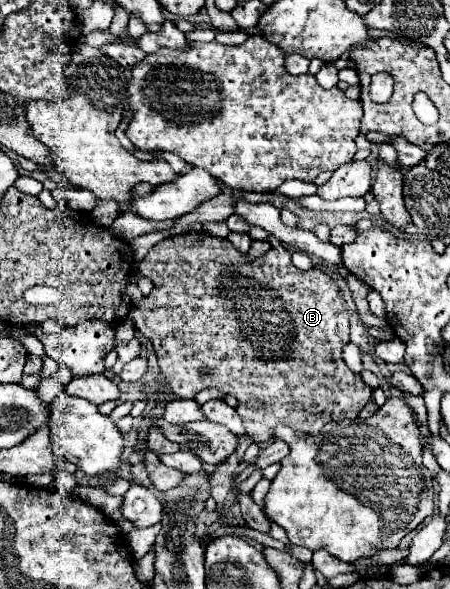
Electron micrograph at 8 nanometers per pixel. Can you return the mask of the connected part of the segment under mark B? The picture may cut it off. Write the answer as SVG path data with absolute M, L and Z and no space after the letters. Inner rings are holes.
M181 233L181 235L175 235L175 237L159 241L145 255L145 259L137 263L133 275L135 277L139 277L139 275L149 277L155 283L151 295L147 295L141 303L137 303L131 309L129 319L133 319L135 327L153 343L155 355L159 359L159 369L161 369L163 385L169 389L169 391L165 391L167 395L175 395L179 399L187 399L187 397L193 399L201 389L213 387L213 389L219 389L219 391L225 391L225 393L237 397L239 399L237 413L243 419L245 431L247 431L249 437L253 437L253 441L267 441L267 439L271 439L273 437L273 429L281 427L281 425L287 425L291 429L315 435L315 433L319 433L323 429L323 425L327 425L331 421L357 419L359 411L369 403L369 399L371 399L371 387L365 385L361 377L357 377L355 373L351 373L351 369L345 365L345 361L341 357L341 347L349 343L349 311L347 311L345 299L341 295L341 289L321 269L299 271L291 263L291 253L283 245L273 247L267 255L263 255L261 259L255 259L253 263L249 263L247 257L241 255L237 249L233 249L233 245L227 239L217 239L217 237L209 235L209 233ZM201 367L207 367L207 371L209 371L207 377L199 375Z

